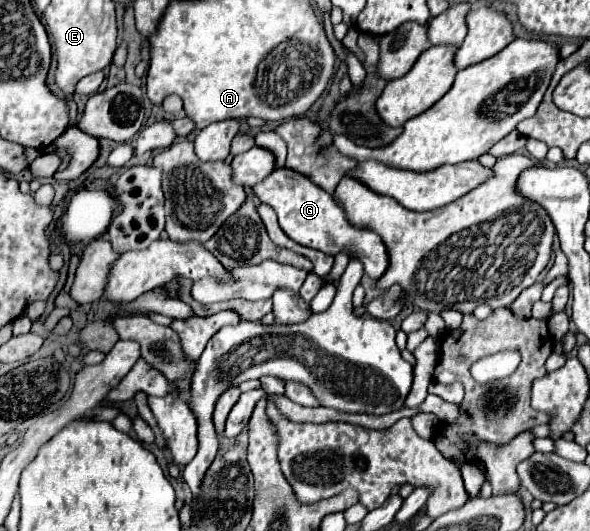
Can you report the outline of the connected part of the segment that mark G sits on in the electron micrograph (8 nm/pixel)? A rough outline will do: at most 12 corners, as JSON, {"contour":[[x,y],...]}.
{"contour":[[282,167],[252,189],[296,243],[348,251],[374,281],[376,233],[354,229],[332,195]]}

